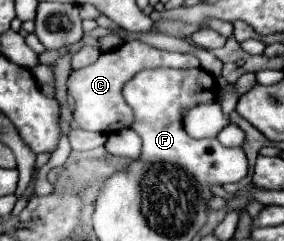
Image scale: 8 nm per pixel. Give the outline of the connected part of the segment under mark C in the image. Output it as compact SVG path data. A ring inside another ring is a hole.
M124 42L116 50L102 52L94 64L90 64L82 70L72 70L66 86L68 86L68 94L76 102L78 124L84 130L110 134L116 130L130 128L134 124L134 114L122 98L122 86L136 72L146 70L146 68L198 68L198 66L200 66L200 60L194 54L166 52L166 50L158 50L158 48L152 48L142 42ZM118 124L120 124L120 128L118 128Z

